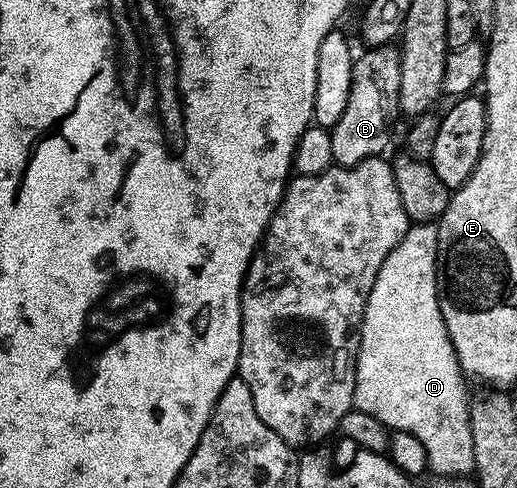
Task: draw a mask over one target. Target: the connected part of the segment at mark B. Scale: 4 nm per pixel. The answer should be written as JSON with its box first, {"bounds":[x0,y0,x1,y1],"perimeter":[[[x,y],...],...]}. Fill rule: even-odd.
{"bounds":[330,45,401,166],"perimeter":[[[394,45],[364,49],[353,64],[353,86],[345,113],[335,126],[330,127],[333,140],[333,163],[336,166],[356,166],[370,158],[386,155],[391,142],[391,125],[400,113],[401,60]]]}

